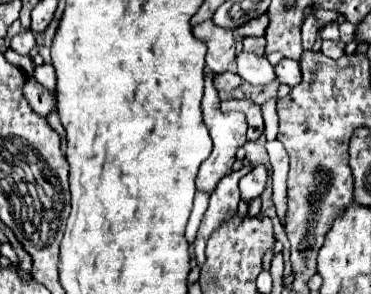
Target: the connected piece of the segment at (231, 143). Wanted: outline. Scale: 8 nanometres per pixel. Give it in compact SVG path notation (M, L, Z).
M206 72L206 84L204 84L204 100L202 100L202 114L204 114L204 124L210 130L210 138L214 142L212 154L200 164L198 176L196 176L196 188L200 192L212 192L216 184L232 172L232 166L236 162L236 150L246 142L246 116L242 112L232 112L232 115L226 114L220 110L220 98L218 92L212 86L212 72Z

